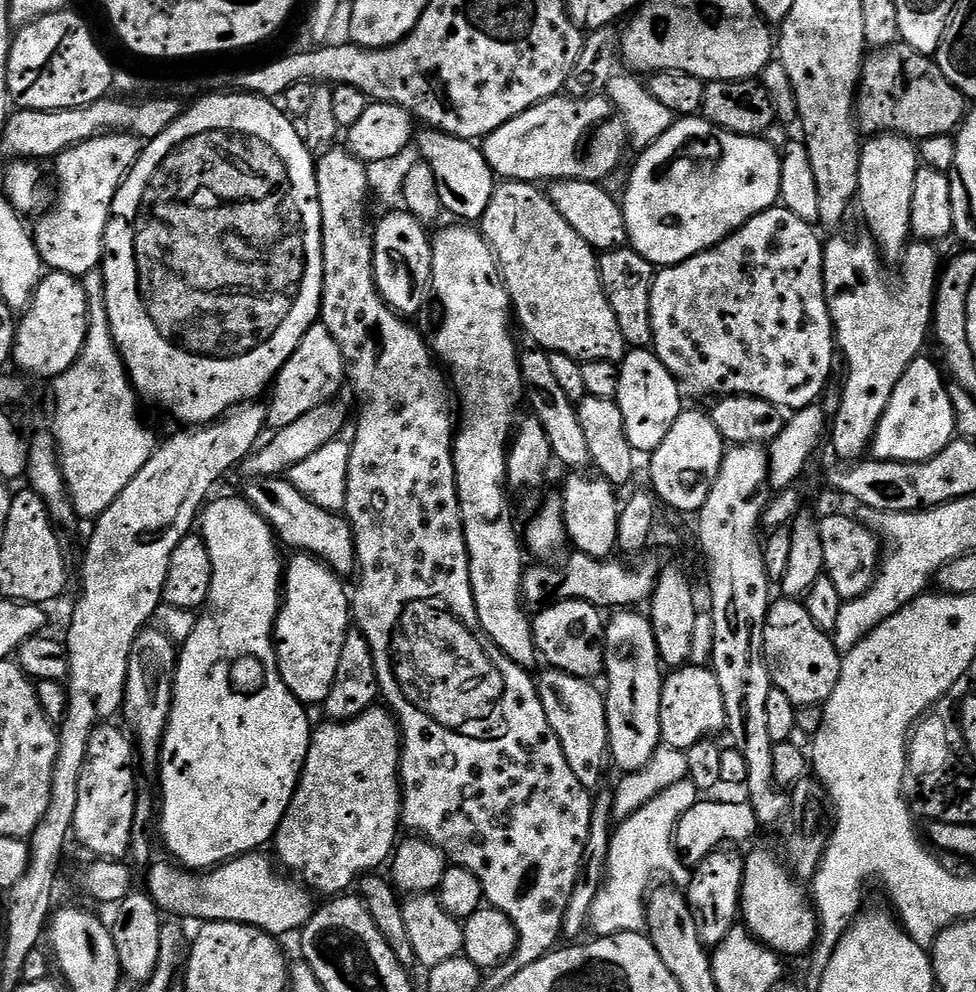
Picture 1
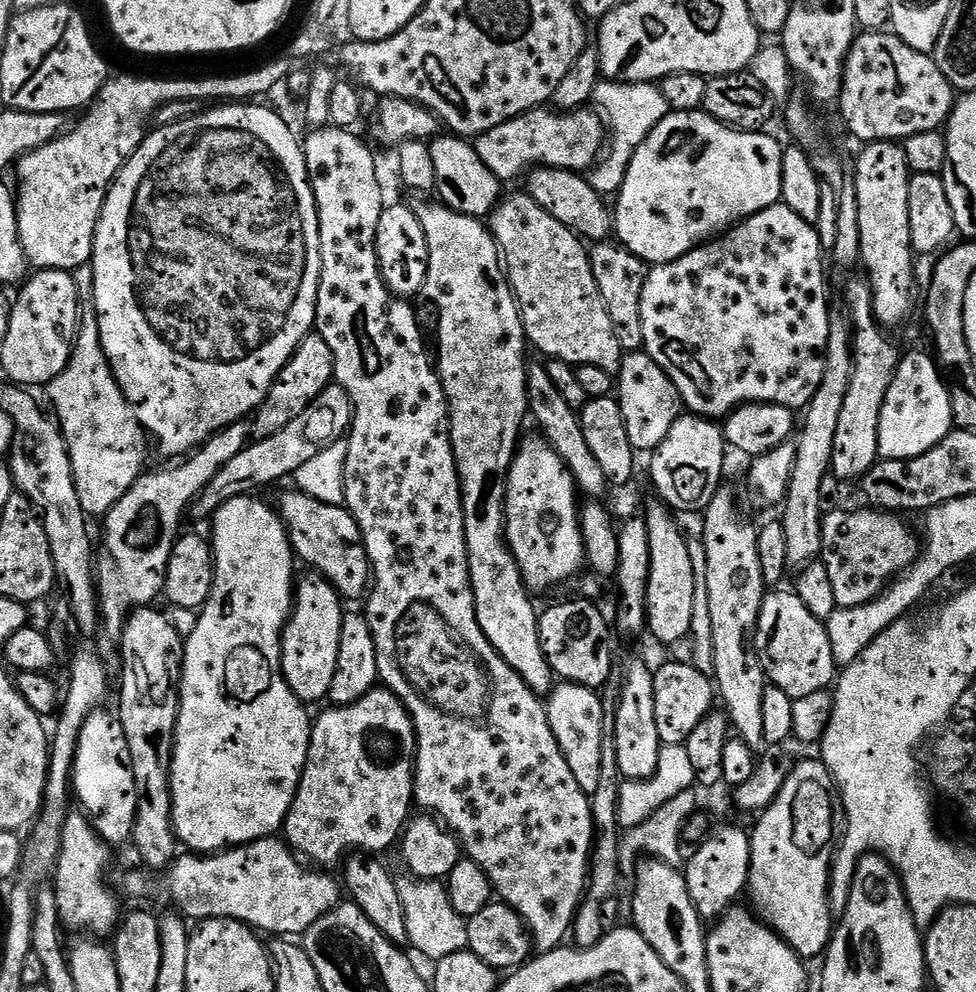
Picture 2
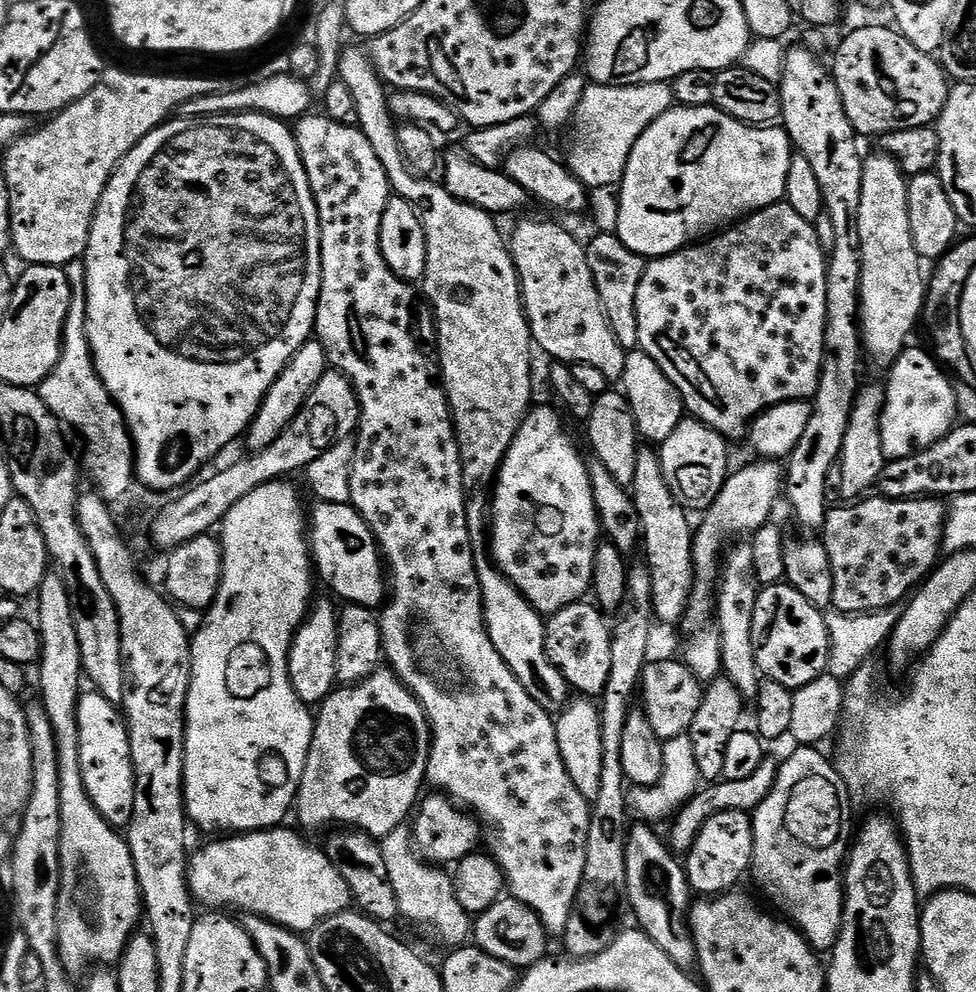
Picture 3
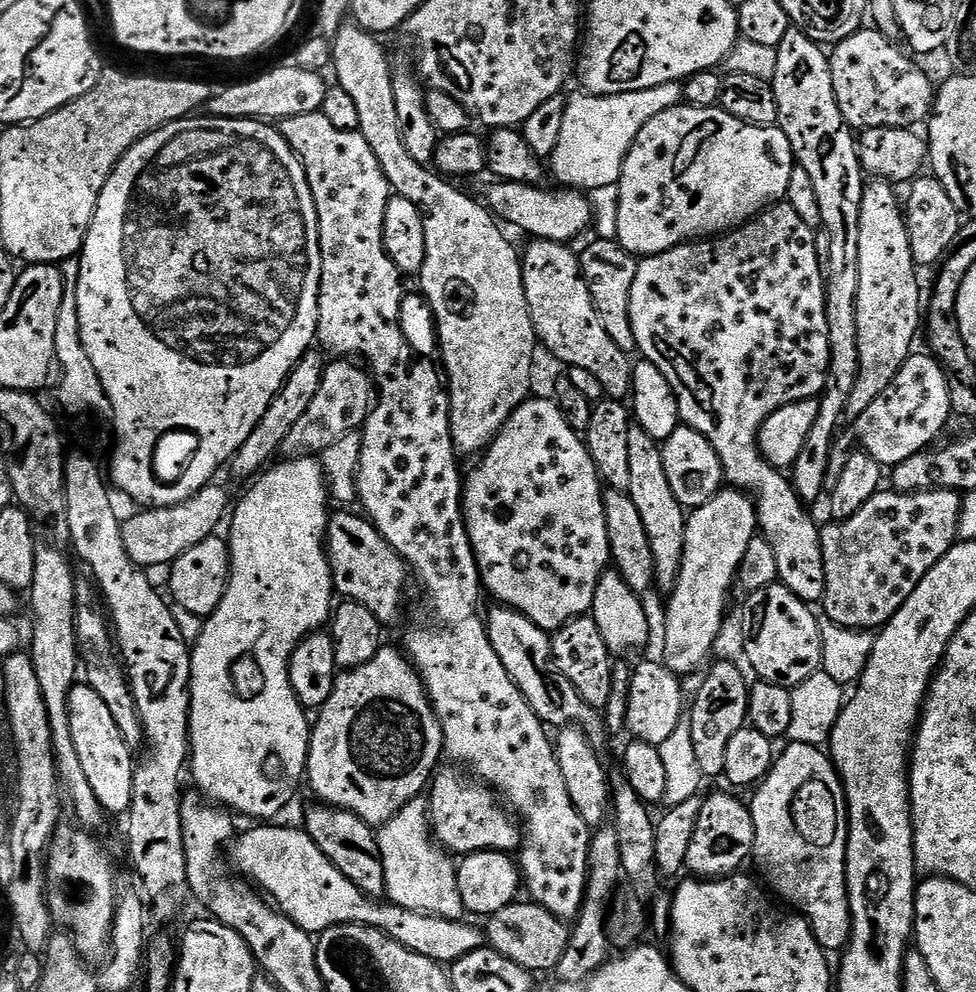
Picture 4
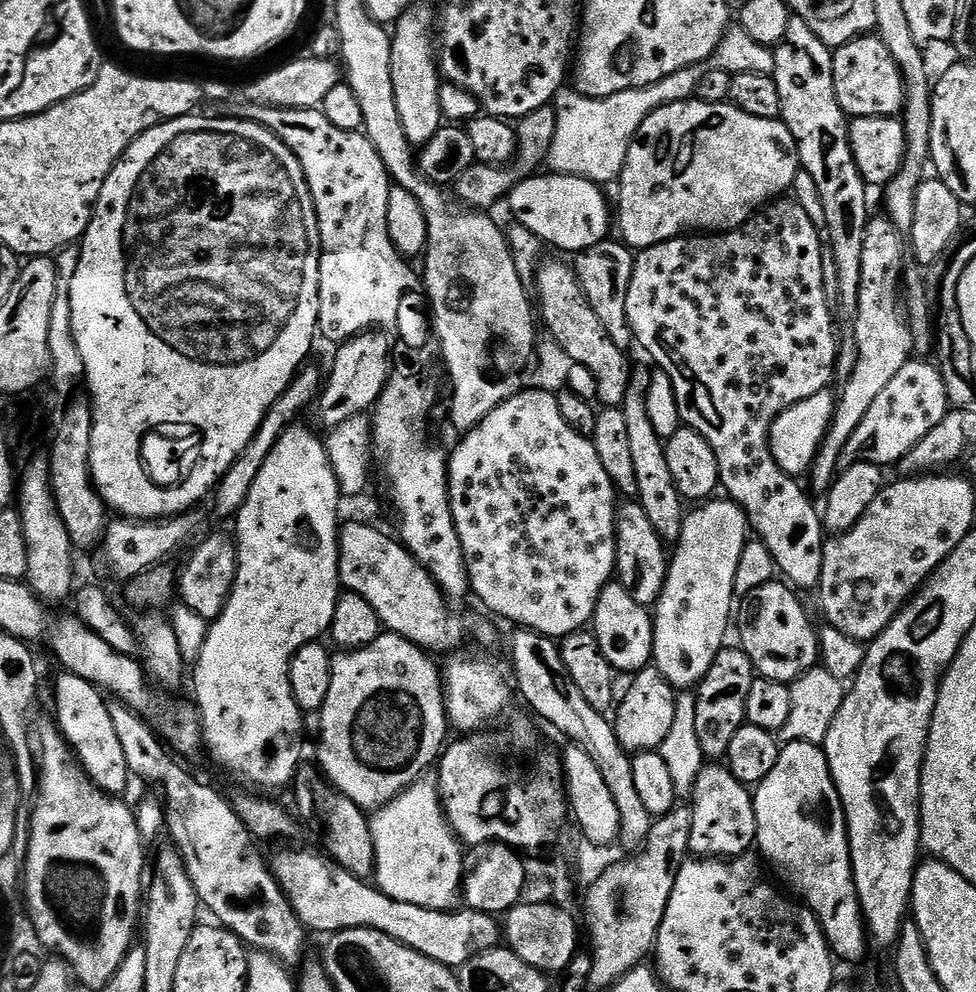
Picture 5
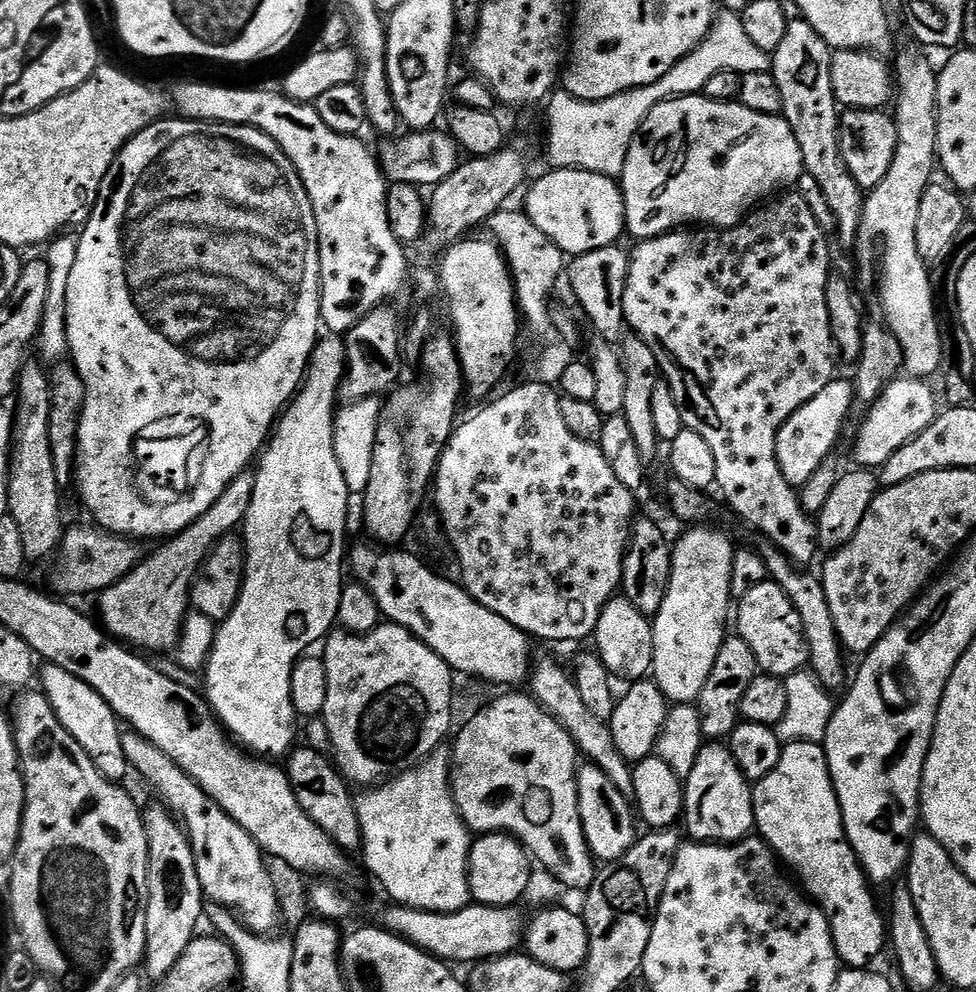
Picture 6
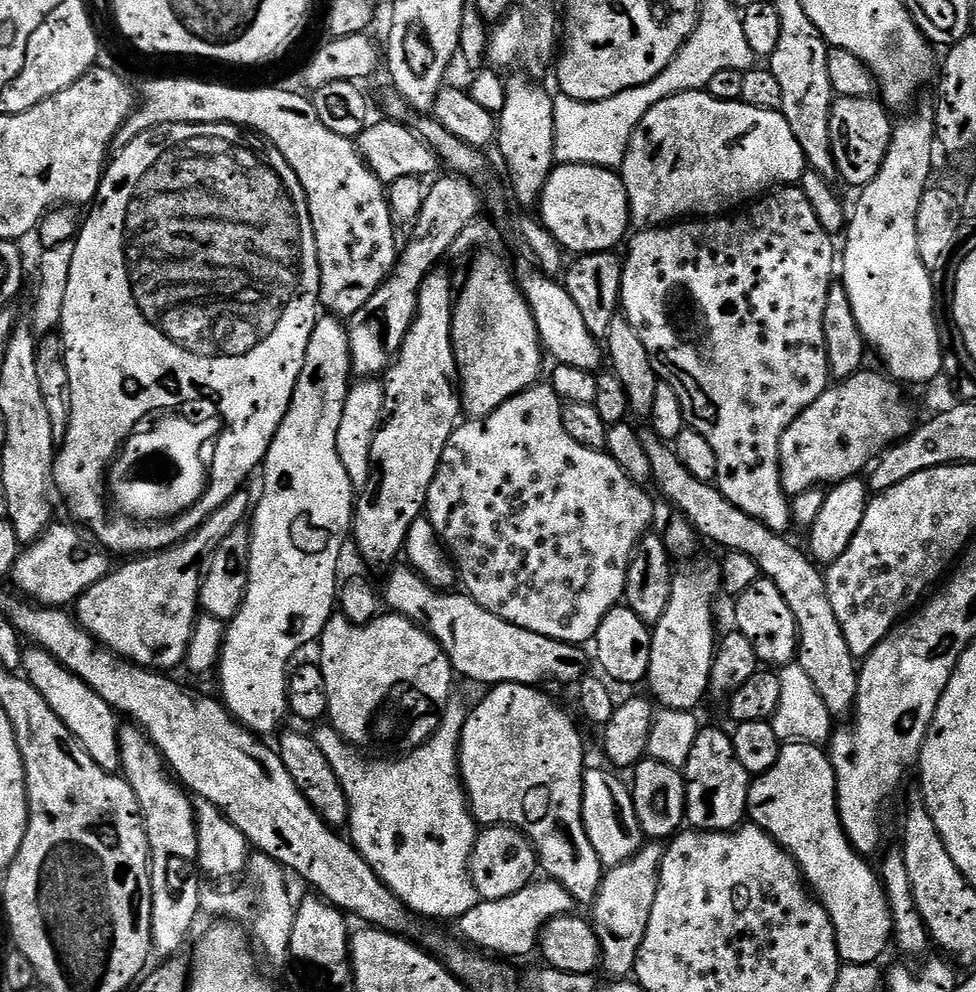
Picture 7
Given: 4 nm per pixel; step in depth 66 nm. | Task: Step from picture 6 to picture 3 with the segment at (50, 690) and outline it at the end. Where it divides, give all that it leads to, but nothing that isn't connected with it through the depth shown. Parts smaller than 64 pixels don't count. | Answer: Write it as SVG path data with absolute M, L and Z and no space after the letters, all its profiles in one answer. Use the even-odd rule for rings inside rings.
M88 690L83 693L76 707L78 718L78 750L82 766L82 782L86 784L86 794L90 794L90 802L102 814L102 818L117 830L127 829L134 814L134 762L130 754L130 738L128 737L128 721L117 705L111 704L101 692Z

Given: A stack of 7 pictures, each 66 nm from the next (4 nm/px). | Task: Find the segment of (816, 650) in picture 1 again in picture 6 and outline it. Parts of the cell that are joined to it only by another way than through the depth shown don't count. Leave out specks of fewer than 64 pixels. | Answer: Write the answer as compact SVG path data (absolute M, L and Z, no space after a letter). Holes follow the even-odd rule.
M771 582L762 586L754 586L750 594L746 594L735 605L735 631L754 650L757 669L770 676L787 678L801 671L808 664L808 643L802 630L802 622L798 618L798 610L786 598L786 594Z

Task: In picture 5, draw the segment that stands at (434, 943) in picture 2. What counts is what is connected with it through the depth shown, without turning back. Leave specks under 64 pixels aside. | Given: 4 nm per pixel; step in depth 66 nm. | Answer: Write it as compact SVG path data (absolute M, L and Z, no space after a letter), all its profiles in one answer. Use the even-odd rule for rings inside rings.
M428 779L417 780L405 792L396 795L389 804L371 813L370 821L376 855L374 884L380 891L398 902L414 902L414 906L447 912L455 909L462 900L466 852L456 836L456 831L448 825L448 815L444 813L444 803L440 800L437 781Z

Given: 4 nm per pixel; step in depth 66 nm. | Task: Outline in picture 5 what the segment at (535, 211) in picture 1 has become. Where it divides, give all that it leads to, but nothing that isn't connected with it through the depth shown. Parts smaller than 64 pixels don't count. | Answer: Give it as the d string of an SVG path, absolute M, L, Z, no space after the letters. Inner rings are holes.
M556 260L550 261L549 264L545 264L545 262L541 263L535 272L535 288L536 294L534 290L534 296L538 301L538 316L542 324L542 319L544 319L544 324L548 327L548 330L546 330L547 335L556 340L558 346L572 359L573 364L586 366L586 370L590 370L590 374L594 374L596 394L599 403L603 407L621 407L628 393L628 383L632 380L633 369L631 367L628 368L628 360L624 357L627 356L625 349L614 346L614 342L610 342L610 338L606 334L602 322L598 322L598 314L594 314L594 310L588 304L588 299L578 282L575 271L569 265L567 268L566 265L559 264Z

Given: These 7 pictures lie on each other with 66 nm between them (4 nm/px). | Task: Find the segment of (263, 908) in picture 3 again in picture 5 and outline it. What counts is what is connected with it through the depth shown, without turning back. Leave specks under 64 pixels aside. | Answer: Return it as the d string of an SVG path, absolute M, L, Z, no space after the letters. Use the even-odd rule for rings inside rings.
M288 848L270 860L273 876L309 933L331 934L355 928L378 930L394 938L394 942L453 970L501 943L502 928L493 913L475 912L467 906L443 912L414 906L414 902L398 902L367 879L360 879L335 860L317 852Z

